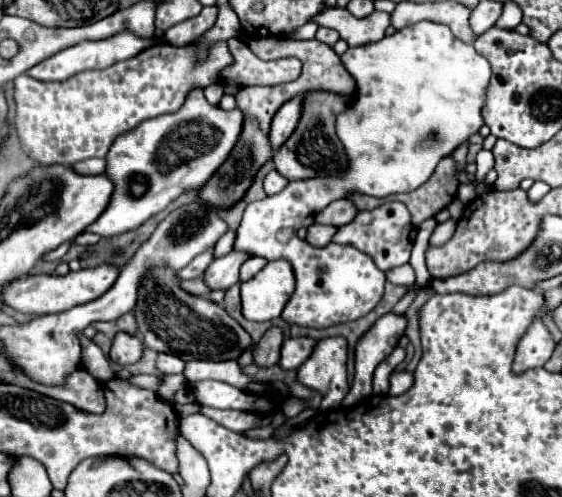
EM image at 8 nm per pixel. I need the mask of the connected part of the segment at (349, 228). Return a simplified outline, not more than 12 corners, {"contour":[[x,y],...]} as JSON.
{"contour":[[403,202],[359,210],[333,242],[379,270],[409,262],[417,228]]}

